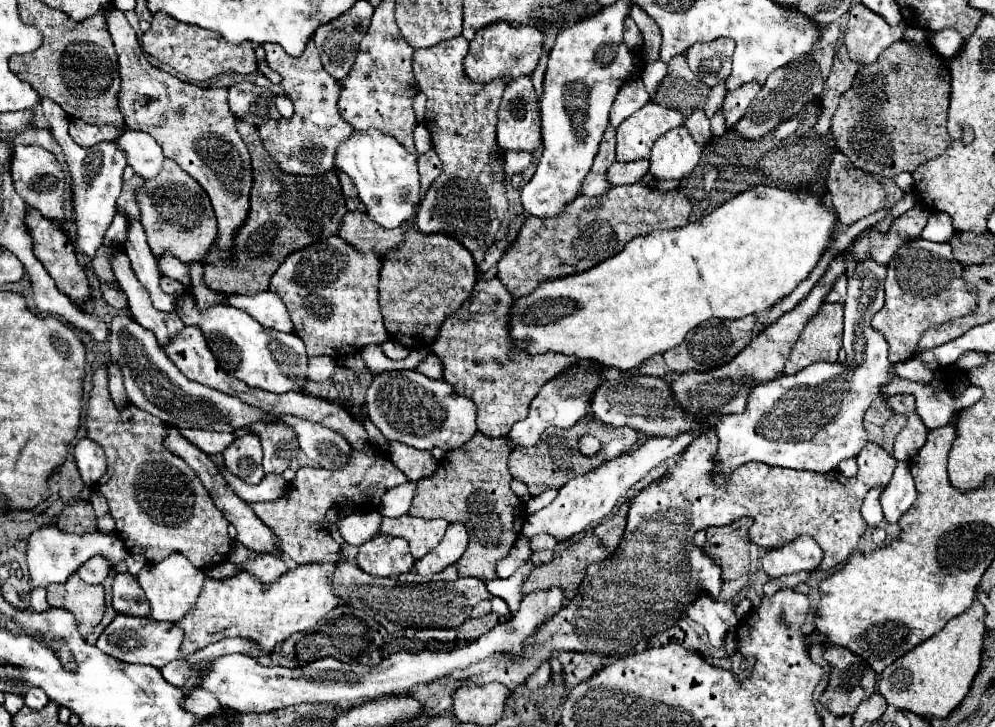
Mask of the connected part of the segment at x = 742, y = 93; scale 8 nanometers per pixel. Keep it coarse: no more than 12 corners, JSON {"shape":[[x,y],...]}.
{"shape":[[759,83],[729,91],[723,117],[731,129],[759,93]]}

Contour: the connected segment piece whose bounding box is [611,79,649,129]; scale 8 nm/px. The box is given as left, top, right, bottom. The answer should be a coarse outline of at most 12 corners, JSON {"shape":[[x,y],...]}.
{"shape":[[641,79],[627,81],[611,109],[611,127],[649,101]]}

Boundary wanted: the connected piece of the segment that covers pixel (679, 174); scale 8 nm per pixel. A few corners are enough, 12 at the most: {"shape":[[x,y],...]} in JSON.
{"shape":[[687,127],[661,135],[649,173],[683,179],[699,163],[701,147]]}

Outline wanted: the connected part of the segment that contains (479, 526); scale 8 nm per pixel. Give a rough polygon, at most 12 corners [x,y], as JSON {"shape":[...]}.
{"shape":[[481,431],[417,481],[409,515],[463,523],[461,577],[497,579],[527,517],[507,437]]}

